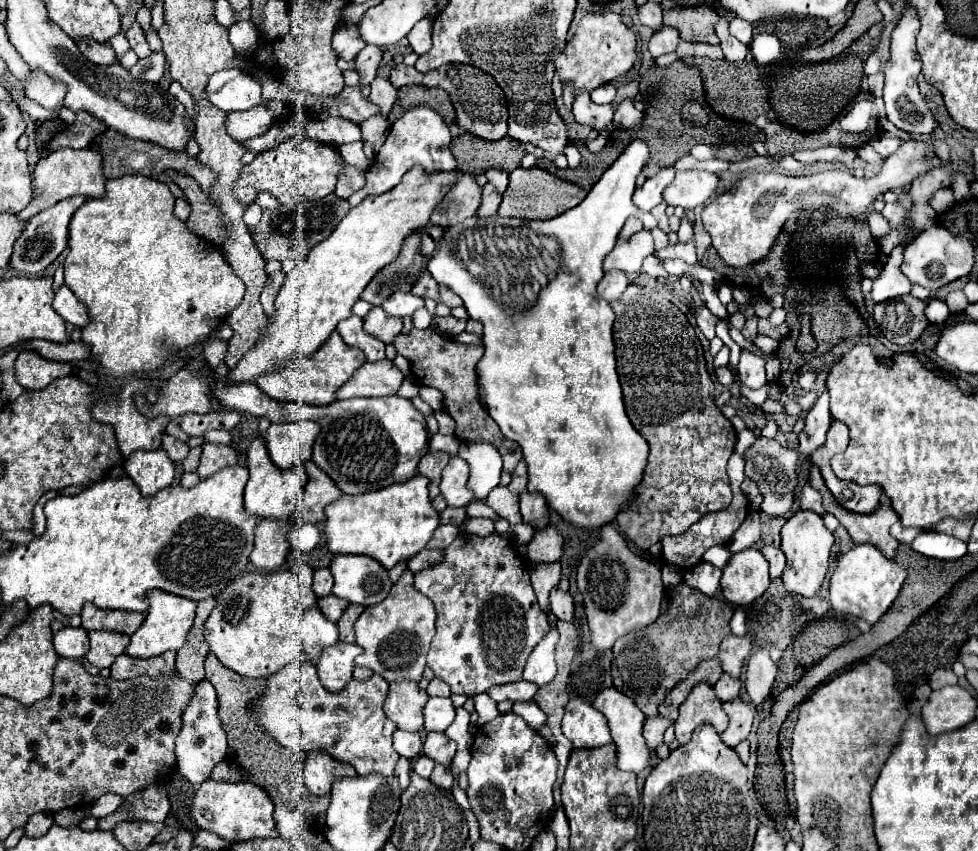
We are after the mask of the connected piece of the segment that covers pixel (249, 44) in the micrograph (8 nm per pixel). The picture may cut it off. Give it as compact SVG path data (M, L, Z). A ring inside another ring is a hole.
M236 21L232 27L228 27L228 31L232 47L238 55L248 57L258 49L258 33L252 21Z

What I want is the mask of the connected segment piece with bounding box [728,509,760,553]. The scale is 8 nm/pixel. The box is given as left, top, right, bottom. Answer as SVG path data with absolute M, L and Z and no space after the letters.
M750 509L750 515L746 517L744 525L740 525L740 529L732 535L732 539L728 543L728 551L730 553L744 551L744 549L752 547L758 539L760 539L760 519L758 519L758 511L756 509Z

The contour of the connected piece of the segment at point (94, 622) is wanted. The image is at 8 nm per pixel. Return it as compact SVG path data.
M88 603L84 605L80 615L82 615L82 627L86 631L106 629L106 631L118 631L118 633L126 633L126 635L132 635L146 619L146 611L136 613L136 611L98 609L98 607L88 605Z

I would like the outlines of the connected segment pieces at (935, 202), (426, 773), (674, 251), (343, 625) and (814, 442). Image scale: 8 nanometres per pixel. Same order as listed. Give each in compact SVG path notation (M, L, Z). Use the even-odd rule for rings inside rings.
M942 189L942 191L936 191L936 195L932 197L932 207L938 211L938 214L949 211L955 204L955 198L953 191L950 189Z
M418 757L416 761L414 761L414 771L420 775L420 777L424 777L424 779L428 779L430 777L430 773L432 773L432 769L434 769L434 765L432 765L432 761L428 761L428 757Z
M693 239L688 243L677 242L674 245L669 245L667 248L660 251L655 251L655 255L661 259L680 258L689 265L694 265L698 258L696 253L696 245Z
M348 605L348 609L344 611L344 615L338 621L338 629L340 629L340 641L344 643L354 643L354 623L356 619L362 615L364 607L362 605Z
M824 385L816 405L806 415L806 425L804 425L804 429L802 429L802 433L798 435L798 441L796 441L796 451L806 455L806 457L816 447L820 447L824 443L826 431L828 431L828 427L832 423L828 401L830 401L830 395L828 395L828 387Z

